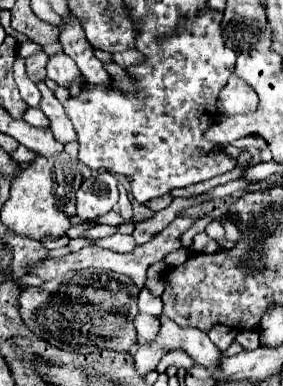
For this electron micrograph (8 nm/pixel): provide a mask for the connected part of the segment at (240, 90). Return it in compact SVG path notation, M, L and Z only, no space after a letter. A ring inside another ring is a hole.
M232 73L228 79L228 85L220 93L218 113L222 117L232 117L238 113L252 113L256 111L256 107L258 107L256 91Z

